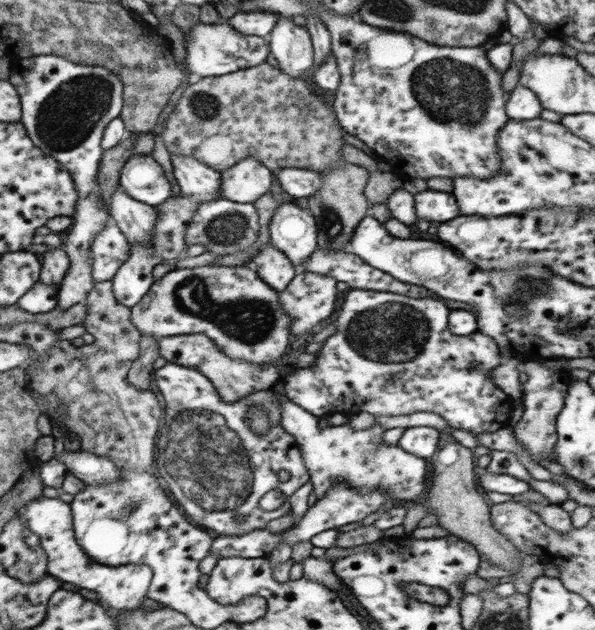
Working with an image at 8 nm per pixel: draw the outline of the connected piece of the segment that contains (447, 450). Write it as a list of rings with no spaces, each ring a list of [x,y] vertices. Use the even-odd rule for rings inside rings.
[[[440,431],[438,450],[430,457],[433,465],[433,483],[423,498],[423,503],[417,503],[406,511],[402,523],[404,532],[406,536],[410,535],[418,527],[421,519],[428,514],[435,514],[441,527],[475,546],[479,553],[491,559],[490,563],[509,569],[513,577],[521,569],[525,553],[519,551],[493,527],[490,507],[475,488],[478,472],[473,465],[473,454],[471,449],[461,445],[451,434]]]

